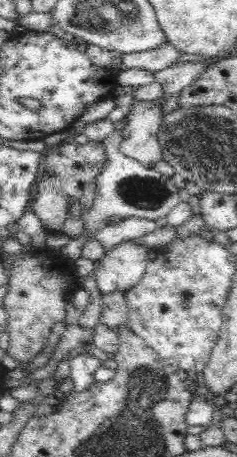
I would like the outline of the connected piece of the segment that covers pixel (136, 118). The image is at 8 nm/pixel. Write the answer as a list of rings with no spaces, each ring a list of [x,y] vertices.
[[[135,100],[121,132],[120,152],[141,164],[146,171],[163,160],[158,132],[163,120],[161,105],[153,101]]]

